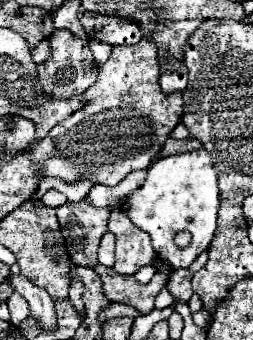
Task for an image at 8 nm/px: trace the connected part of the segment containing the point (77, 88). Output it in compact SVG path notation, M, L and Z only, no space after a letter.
M56 29L50 37L50 57L38 65L38 77L42 81L46 95L50 95L50 97L68 99L68 97L84 93L90 85L94 85L94 81L98 77L98 65L90 51L88 39L80 39L68 29Z

